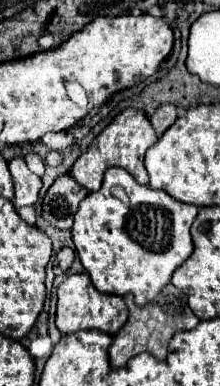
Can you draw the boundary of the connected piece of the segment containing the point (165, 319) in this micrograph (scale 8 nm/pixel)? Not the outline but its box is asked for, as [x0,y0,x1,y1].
[108,285,200,369]

